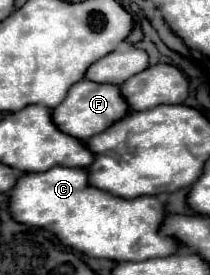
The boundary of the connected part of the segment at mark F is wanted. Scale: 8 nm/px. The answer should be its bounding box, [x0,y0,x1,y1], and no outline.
[52,80,128,140]

